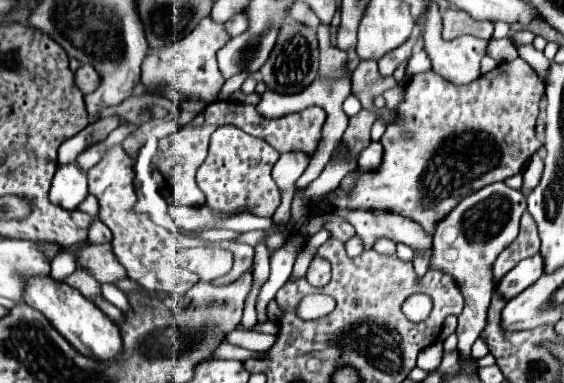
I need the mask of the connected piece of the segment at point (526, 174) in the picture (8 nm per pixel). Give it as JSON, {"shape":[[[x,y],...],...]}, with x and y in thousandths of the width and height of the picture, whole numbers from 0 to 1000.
{"shape":[[[949,399],[949,405],[938,415],[938,426],[934,426],[931,446],[927,446],[927,493],[924,493],[924,499],[927,499],[931,509],[941,504],[941,499],[949,493],[949,483],[956,478],[959,446],[963,446],[963,415],[959,415],[956,399]]]}

